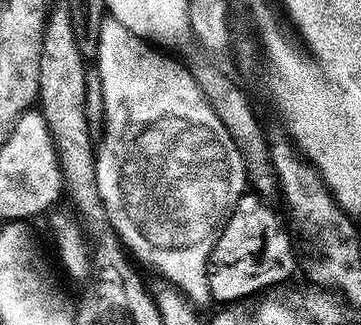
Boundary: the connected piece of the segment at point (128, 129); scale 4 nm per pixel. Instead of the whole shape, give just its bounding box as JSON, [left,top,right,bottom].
[95,19,246,307]

